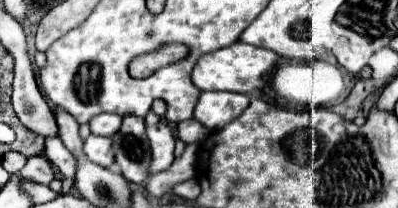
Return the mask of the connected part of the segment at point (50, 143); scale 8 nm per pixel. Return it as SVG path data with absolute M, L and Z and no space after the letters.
M48 137L48 139L46 139L44 157L62 171L64 179L72 179L72 177L74 177L76 159L74 159L74 155L62 145L60 137Z

